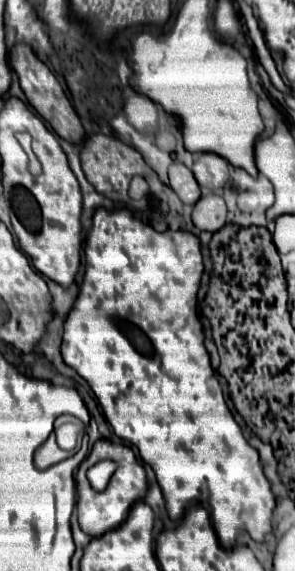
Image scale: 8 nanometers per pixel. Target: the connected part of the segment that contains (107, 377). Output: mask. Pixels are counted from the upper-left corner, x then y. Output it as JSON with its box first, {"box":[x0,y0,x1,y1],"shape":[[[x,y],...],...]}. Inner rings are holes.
{"box":[61,209,275,549],"shape":[[[97,209],[93,215],[93,227],[89,231],[87,237],[87,245],[85,245],[85,277],[83,277],[83,285],[79,291],[79,297],[75,301],[75,307],[71,309],[71,313],[65,319],[65,331],[63,331],[63,343],[61,343],[61,355],[65,365],[69,365],[71,369],[77,371],[77,375],[81,375],[91,391],[95,393],[105,419],[112,427],[115,435],[137,448],[140,459],[144,464],[151,465],[151,469],[155,471],[157,483],[163,489],[165,501],[167,501],[167,513],[171,517],[171,521],[179,521],[183,511],[189,505],[203,505],[209,511],[209,517],[213,521],[213,527],[217,531],[217,537],[221,541],[221,545],[225,549],[233,547],[239,533],[247,531],[249,537],[257,543],[263,543],[265,535],[271,533],[271,517],[273,517],[273,509],[275,509],[275,495],[271,491],[269,481],[263,475],[263,467],[259,461],[257,451],[247,443],[247,439],[243,437],[241,427],[237,425],[237,421],[233,419],[231,411],[227,409],[227,403],[223,401],[223,391],[219,381],[213,375],[213,367],[211,367],[211,359],[209,353],[205,349],[205,335],[203,335],[203,327],[199,323],[199,315],[197,315],[197,293],[201,287],[201,277],[203,277],[205,265],[203,265],[203,253],[201,253],[201,243],[193,233],[183,233],[177,231],[175,235],[169,233],[157,233],[155,229],[151,229],[149,225],[143,225],[143,221],[139,221],[131,211],[123,209],[123,211],[105,211],[105,209]]]}

